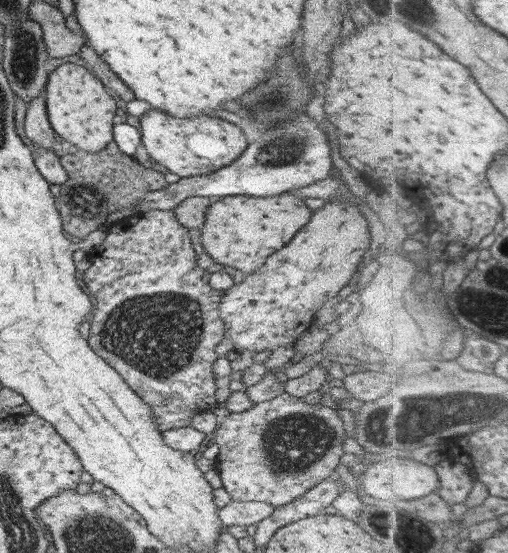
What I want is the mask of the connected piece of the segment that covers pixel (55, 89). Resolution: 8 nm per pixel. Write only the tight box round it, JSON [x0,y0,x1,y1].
[44,62,116,153]

